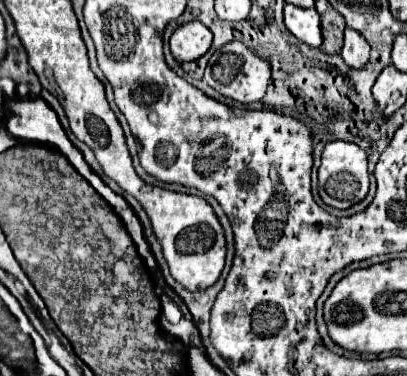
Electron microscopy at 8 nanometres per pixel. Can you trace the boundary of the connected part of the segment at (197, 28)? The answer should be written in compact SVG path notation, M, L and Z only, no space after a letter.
M191 20L187 24L181 24L173 32L169 44L175 60L183 64L201 58L211 48L211 40L213 40L211 30L199 20Z

